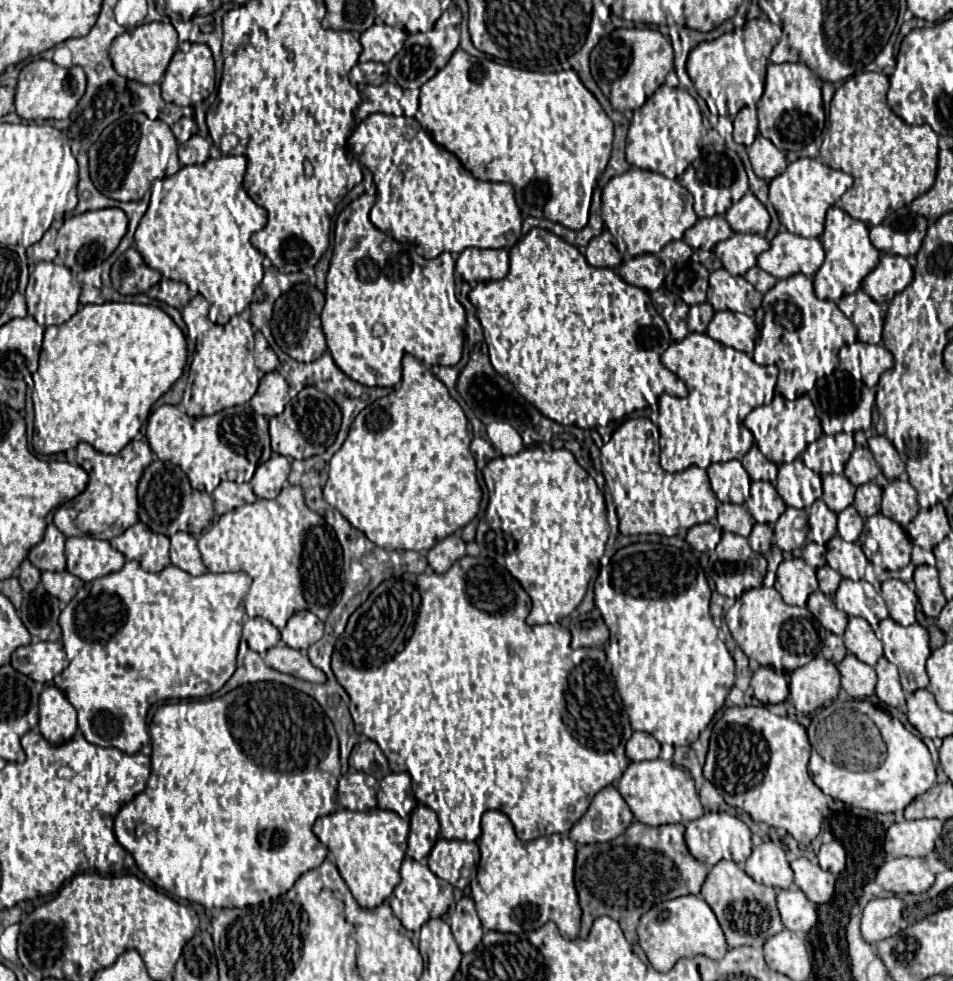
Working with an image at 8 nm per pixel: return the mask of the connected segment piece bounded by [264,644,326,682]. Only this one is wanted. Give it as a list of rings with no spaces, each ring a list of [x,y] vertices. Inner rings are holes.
[[[278,644],[274,648],[270,648],[266,652],[266,664],[278,672],[296,676],[300,680],[308,680],[308,682],[324,682],[324,674],[314,668],[308,660],[306,654],[302,654],[300,650],[294,650],[286,644]]]

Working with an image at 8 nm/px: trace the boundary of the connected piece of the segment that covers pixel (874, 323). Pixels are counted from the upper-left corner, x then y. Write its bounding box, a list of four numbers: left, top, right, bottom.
[838,289,884,344]

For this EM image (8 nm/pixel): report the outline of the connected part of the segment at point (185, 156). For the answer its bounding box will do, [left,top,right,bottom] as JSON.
[178,136,211,166]

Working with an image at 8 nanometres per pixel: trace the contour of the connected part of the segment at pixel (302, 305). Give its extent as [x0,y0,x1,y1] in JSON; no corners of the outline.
[272,284,326,364]

